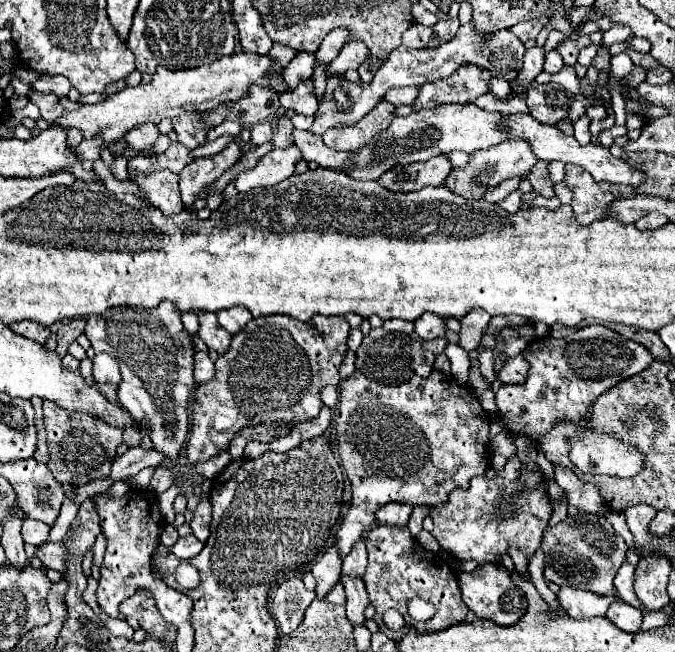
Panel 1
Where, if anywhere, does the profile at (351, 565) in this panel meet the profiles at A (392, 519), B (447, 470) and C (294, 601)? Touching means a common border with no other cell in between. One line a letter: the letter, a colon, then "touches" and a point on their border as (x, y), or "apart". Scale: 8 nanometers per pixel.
A: apart
B: touches (352, 548)
C: apart

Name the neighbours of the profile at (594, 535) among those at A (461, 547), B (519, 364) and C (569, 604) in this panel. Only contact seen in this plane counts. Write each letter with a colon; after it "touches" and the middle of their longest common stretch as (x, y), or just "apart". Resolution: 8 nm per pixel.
A: touches (542, 538)
B: apart
C: touches (588, 591)

